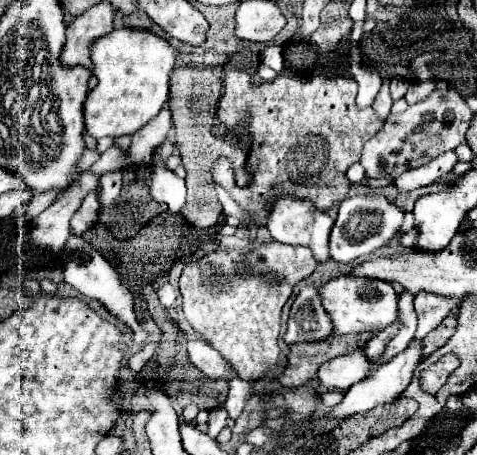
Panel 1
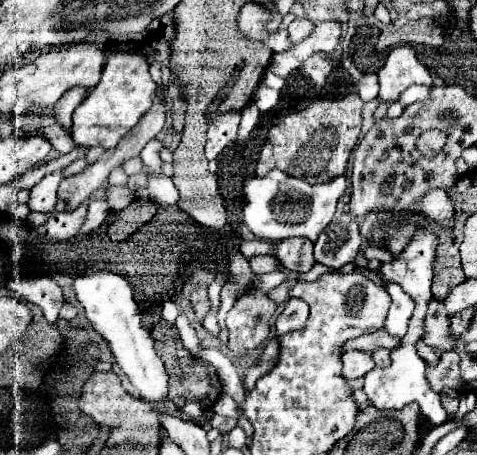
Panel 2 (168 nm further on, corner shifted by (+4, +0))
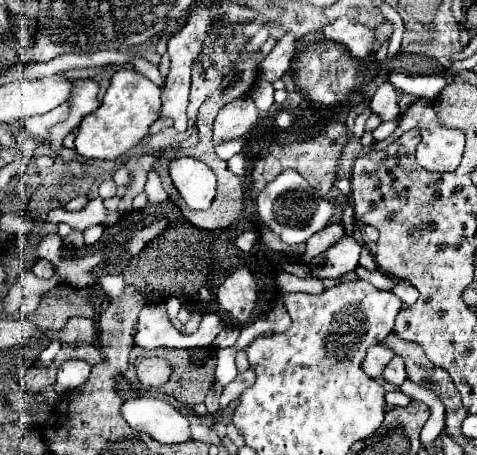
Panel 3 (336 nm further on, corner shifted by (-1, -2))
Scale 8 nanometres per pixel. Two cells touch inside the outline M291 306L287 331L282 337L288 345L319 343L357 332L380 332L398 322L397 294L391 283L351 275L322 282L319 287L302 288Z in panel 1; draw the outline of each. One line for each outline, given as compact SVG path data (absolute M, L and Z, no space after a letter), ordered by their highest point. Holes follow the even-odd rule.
M348 274L322 282L316 289L329 315L331 338L365 331L380 332L398 322L398 291L389 282Z
M314 286L302 288L291 306L287 331L282 337L288 345L330 340L330 319Z

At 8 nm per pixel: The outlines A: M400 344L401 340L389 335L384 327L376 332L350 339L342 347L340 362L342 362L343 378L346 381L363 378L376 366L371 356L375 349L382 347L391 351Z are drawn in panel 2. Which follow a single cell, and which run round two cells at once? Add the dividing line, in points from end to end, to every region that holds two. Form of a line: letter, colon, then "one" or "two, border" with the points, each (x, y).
A: two, border (342, 351), (359, 349), (370, 353)

